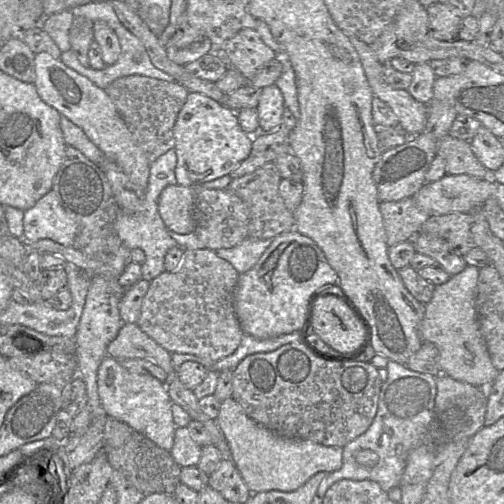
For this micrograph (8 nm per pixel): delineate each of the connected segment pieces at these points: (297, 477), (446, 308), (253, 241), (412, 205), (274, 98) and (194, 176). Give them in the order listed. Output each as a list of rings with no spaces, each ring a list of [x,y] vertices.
[[[232,397],[222,403],[216,422],[229,444],[235,466],[252,493],[293,492],[317,473],[329,474],[342,466],[342,448],[284,438],[250,419]]]
[[[466,266],[446,283],[435,286],[419,324],[422,341],[432,343],[438,349],[438,366],[442,374],[475,386],[493,383],[499,374],[492,364],[478,324],[475,307],[478,273],[479,268]]]
[[[247,238],[235,247],[219,249],[215,253],[229,262],[241,275],[259,261],[271,242],[272,239]]]
[[[413,197],[380,203],[388,246],[412,240],[431,215],[425,213]]]
[[[276,84],[262,88],[256,108],[260,130],[267,133],[279,128],[284,109],[284,98]]]
[[[197,92],[188,93],[174,125],[174,137],[177,156],[175,178],[178,185],[190,188],[201,187],[203,183],[230,175],[248,157],[253,142],[252,136],[246,134],[240,127],[237,112]]]

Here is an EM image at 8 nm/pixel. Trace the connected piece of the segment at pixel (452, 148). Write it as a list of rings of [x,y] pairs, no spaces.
[[[447,135],[439,141],[437,155],[445,160],[448,175],[465,174],[477,179],[484,179],[488,178],[491,173],[475,156],[471,141]]]

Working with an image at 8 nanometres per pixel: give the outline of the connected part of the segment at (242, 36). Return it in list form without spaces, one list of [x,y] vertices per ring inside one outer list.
[[[243,28],[223,44],[224,57],[229,65],[246,79],[276,59],[277,53],[268,47],[253,28]]]

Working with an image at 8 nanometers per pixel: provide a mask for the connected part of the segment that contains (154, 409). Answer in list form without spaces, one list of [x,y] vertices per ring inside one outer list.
[[[106,355],[98,369],[98,395],[103,410],[108,418],[125,423],[142,434],[160,448],[171,451],[177,427],[172,415],[172,401],[165,384],[148,373],[136,373],[123,367],[117,358]]]

